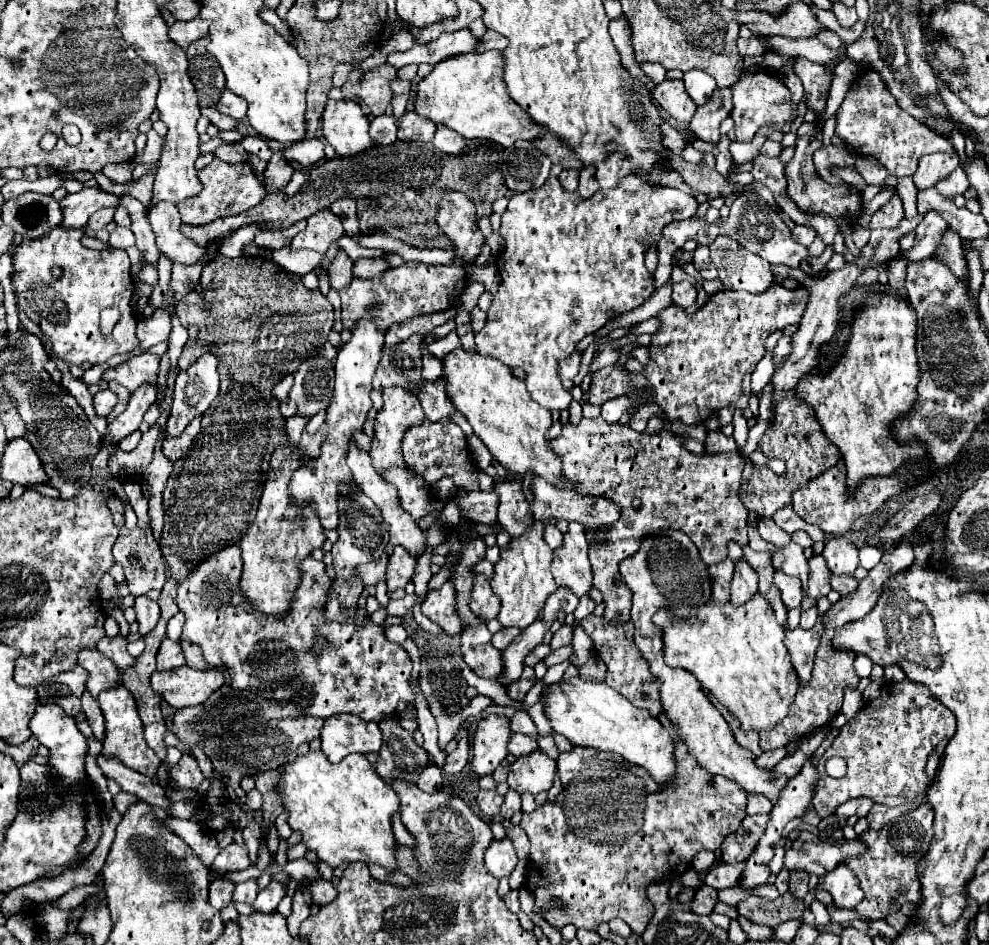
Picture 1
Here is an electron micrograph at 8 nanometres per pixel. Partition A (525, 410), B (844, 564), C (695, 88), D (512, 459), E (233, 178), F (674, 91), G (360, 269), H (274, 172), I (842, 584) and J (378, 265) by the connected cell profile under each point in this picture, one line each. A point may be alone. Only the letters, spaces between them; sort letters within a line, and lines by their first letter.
A D
B
C
E
F
G J
H
I

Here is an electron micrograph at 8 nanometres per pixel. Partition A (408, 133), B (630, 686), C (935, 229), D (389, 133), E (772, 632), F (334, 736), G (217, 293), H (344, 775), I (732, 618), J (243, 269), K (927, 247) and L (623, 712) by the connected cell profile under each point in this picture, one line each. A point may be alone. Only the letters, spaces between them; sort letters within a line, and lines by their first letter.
A
B
C K
D
E I
F
G J
H
L

